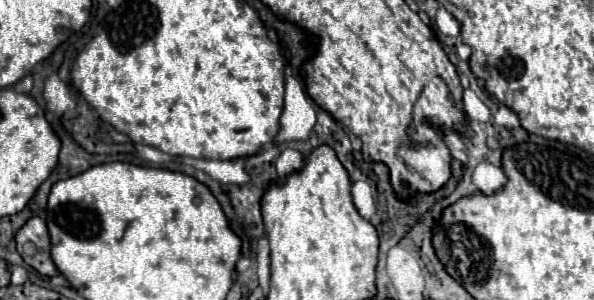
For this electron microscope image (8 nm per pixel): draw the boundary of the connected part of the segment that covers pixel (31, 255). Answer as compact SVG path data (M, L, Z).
M32 217L26 221L26 225L16 233L16 243L22 259L40 275L58 275L58 269L50 257L50 233L40 217Z

